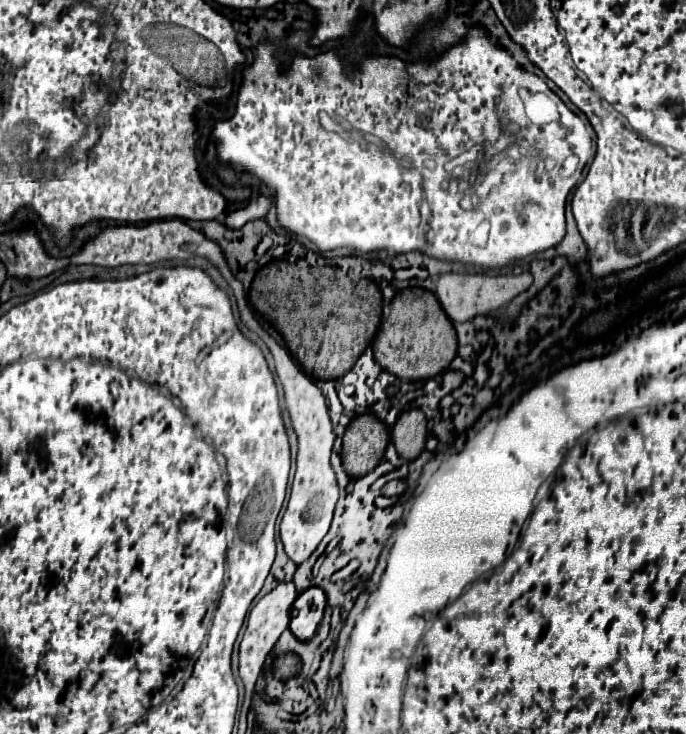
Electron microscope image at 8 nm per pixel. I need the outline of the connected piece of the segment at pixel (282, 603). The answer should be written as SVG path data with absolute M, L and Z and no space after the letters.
M284 581L280 585L276 585L270 593L266 593L250 611L248 615L248 625L246 625L246 633L240 641L240 677L244 681L244 689L246 689L246 699L252 699L254 695L254 685L256 679L262 671L262 665L268 657L268 653L272 651L272 647L276 645L278 637L282 635L284 629L288 629L290 623L290 607L294 603L294 599L298 597L294 583L292 581Z

